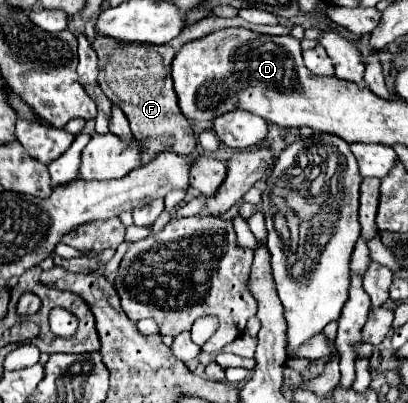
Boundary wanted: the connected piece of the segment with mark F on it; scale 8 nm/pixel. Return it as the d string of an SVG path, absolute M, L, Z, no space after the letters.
M97 37L93 49L99 57L99 85L103 93L123 109L133 135L145 141L143 163L151 161L161 151L175 151L181 155L193 153L195 135L189 135L193 133L193 127L179 109L177 93L171 81L171 59L175 51L167 45L131 45L109 41L107 37Z

